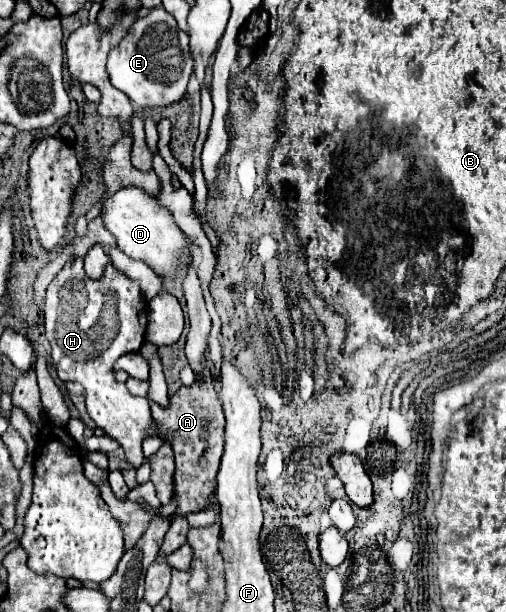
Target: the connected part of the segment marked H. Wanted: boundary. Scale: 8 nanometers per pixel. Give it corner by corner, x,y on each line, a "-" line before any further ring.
70,258
46,290
44,328
44,334
52,346
58,376
64,382
72,380
84,386
90,418
100,430
122,444
126,460
132,468
140,468
146,462
142,442
152,424
150,402
148,398
132,396
126,384
118,384
114,380
112,372
112,364
122,354
138,352
144,342
146,298
140,290
140,282
116,270
112,262
106,264
102,278
92,280
82,268
82,258

